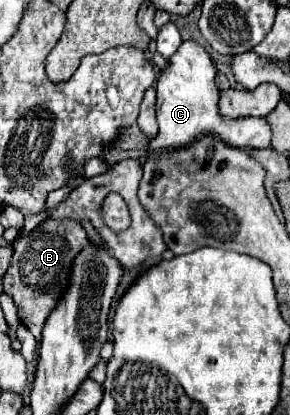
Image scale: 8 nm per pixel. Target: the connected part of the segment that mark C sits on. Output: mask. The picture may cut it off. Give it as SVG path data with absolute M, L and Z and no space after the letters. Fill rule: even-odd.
M183 41L175 55L169 57L169 67L157 79L157 123L159 133L149 141L147 153L163 153L187 147L203 135L217 135L223 143L237 149L271 147L271 129L263 117L227 119L219 111L219 89L215 85L215 65L209 53L195 41Z

